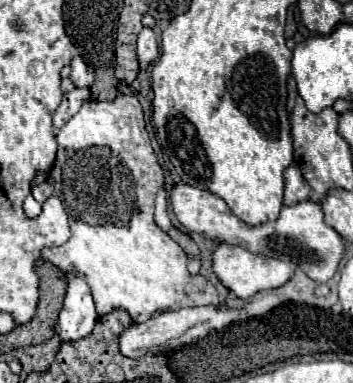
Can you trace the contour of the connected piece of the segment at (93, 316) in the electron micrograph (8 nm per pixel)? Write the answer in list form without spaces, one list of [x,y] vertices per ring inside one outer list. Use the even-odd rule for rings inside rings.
[[[70,274],[68,290],[64,296],[64,306],[58,318],[60,340],[74,342],[74,340],[88,336],[96,320],[98,320],[98,314],[96,314],[88,284],[80,276]]]

